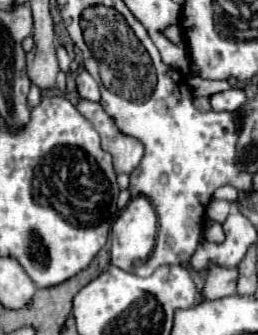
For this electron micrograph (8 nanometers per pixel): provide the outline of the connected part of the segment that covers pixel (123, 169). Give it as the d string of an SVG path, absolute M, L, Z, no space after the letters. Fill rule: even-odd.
M79 99L77 109L95 123L95 129L101 135L101 143L105 151L111 151L115 171L117 173L131 173L141 157L143 157L143 143L131 135L125 135L119 127L117 121L103 111L101 103L93 103L87 99Z

